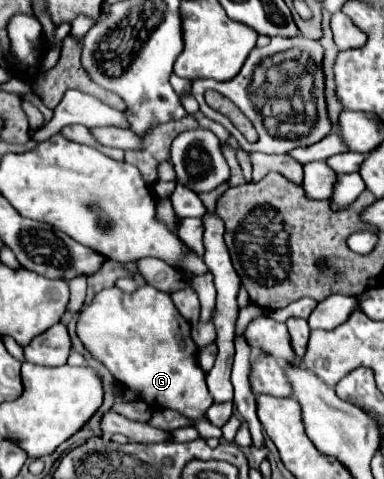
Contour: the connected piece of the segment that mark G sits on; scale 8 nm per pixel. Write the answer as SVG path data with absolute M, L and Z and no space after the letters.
M143 285L133 293L123 293L117 287L103 289L91 305L81 309L77 335L83 341L83 345L91 351L91 355L97 361L101 361L115 375L117 381L121 381L125 387L139 393L145 403L149 403L151 407L161 407L161 409L175 409L183 413L185 417L195 419L197 421L195 429L201 433L203 439L209 439L209 437L221 439L221 429L211 425L205 419L205 411L213 405L213 397L207 391L205 373L197 365L197 359L195 359L197 347L191 339L191 325L179 315L169 293L163 293L151 285Z

